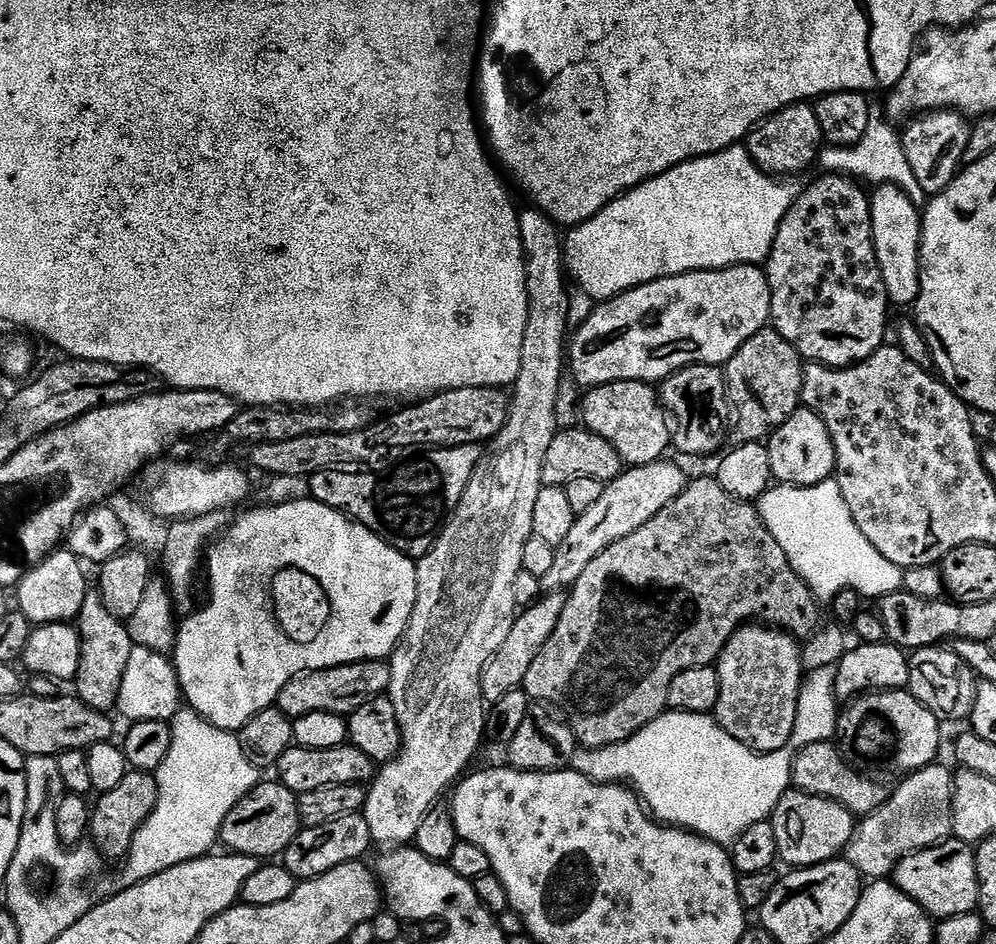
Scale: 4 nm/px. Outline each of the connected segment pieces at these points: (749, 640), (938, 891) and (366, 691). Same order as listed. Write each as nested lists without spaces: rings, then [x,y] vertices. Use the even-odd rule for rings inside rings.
[[[752,622],[741,626],[730,638],[730,642],[726,642],[715,665],[716,673],[720,676],[720,693],[714,719],[722,730],[726,730],[726,734],[730,734],[730,738],[742,742],[754,752],[763,754],[782,750],[782,746],[790,742],[798,714],[800,686],[806,675],[799,647],[801,648],[801,645],[795,636],[789,636],[778,628]]]
[[[955,838],[941,840],[932,848],[924,848],[921,852],[902,858],[894,873],[894,883],[937,921],[975,912],[980,906],[980,887],[973,845]]]
[[[363,660],[326,670],[303,672],[301,676],[282,686],[275,707],[293,721],[302,718],[302,714],[315,712],[333,712],[347,718],[354,710],[358,710],[358,706],[366,706],[366,702],[385,695],[389,686],[390,663],[382,660]]]

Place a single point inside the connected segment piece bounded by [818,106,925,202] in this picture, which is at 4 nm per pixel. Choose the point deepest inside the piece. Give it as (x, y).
(880, 158)

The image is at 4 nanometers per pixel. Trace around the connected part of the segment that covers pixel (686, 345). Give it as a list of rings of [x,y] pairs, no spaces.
[[[739,264],[736,267],[719,268],[718,270],[702,270],[701,272],[687,272],[677,276],[667,276],[654,282],[646,282],[642,286],[632,288],[628,292],[619,292],[614,299],[597,303],[589,311],[585,320],[579,321],[577,330],[570,340],[570,376],[578,383],[584,384],[585,389],[595,388],[598,384],[609,384],[610,382],[622,382],[623,380],[647,380],[649,382],[662,382],[677,372],[680,368],[688,368],[691,364],[715,364],[717,366],[727,365],[734,354],[754,334],[761,332],[763,328],[769,327],[772,319],[772,295],[768,285],[768,274],[763,267],[754,264]]]

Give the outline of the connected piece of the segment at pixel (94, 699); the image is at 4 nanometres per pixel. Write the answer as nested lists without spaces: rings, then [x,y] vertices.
[[[89,590],[86,594],[86,602],[82,602],[78,631],[80,657],[78,674],[74,681],[75,695],[79,696],[82,702],[86,702],[86,706],[99,712],[111,713],[118,702],[122,674],[126,674],[126,662],[130,662],[130,654],[134,647],[127,623],[110,614],[110,610],[106,610],[106,602],[102,602],[99,591]]]

